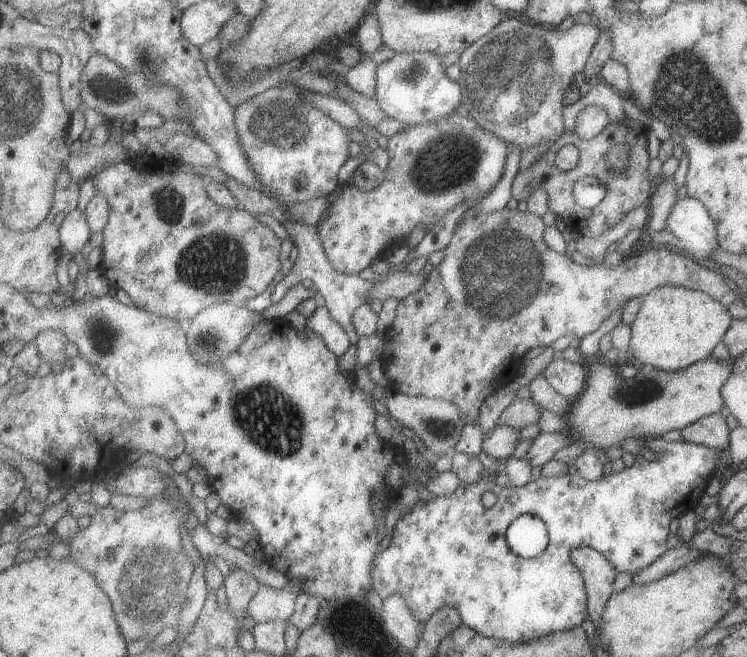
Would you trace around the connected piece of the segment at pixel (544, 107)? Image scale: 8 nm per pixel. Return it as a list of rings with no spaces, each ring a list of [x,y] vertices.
[[[514,18],[504,20],[504,22],[500,22],[500,26],[492,32],[492,34],[488,34],[476,42],[474,46],[468,48],[466,52],[462,53],[460,63],[463,68],[463,75],[460,80],[463,86],[463,94],[464,94],[464,104],[463,107],[466,112],[471,114],[472,116],[477,118],[477,121],[485,126],[488,129],[488,132],[494,132],[494,134],[499,134],[501,139],[506,140],[510,150],[512,148],[520,148],[520,154],[523,153],[524,150],[539,146],[540,143],[546,143],[552,146],[558,138],[562,138],[562,133],[564,130],[564,119],[563,119],[563,109],[566,105],[563,103],[566,92],[569,88],[572,88],[572,80],[574,78],[574,74],[578,74],[583,72],[584,66],[586,66],[586,62],[588,62],[588,57],[590,56],[590,52],[594,48],[598,37],[600,36],[601,28],[596,26],[594,23],[588,24],[578,24],[574,23],[574,25],[566,30],[561,30],[557,28],[547,28],[544,26],[540,26],[534,22],[530,22],[527,19],[522,18],[522,20],[516,20]]]

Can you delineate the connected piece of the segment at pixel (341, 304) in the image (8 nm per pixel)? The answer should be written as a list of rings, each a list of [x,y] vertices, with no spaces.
[[[290,222],[290,224],[286,224],[286,230],[289,232],[289,235],[295,239],[295,244],[299,249],[299,255],[294,264],[293,271],[275,286],[275,290],[271,296],[272,302],[278,303],[282,301],[283,298],[286,298],[286,294],[288,294],[296,284],[300,284],[302,280],[313,280],[325,297],[327,301],[326,306],[329,307],[332,316],[340,322],[340,325],[344,328],[351,342],[358,346],[362,340],[362,336],[360,332],[358,332],[356,324],[354,324],[354,314],[358,312],[358,308],[371,304],[370,292],[374,290],[374,286],[376,286],[380,280],[386,280],[386,278],[394,276],[394,274],[397,273],[396,268],[390,269],[382,276],[376,276],[373,280],[365,280],[360,274],[344,274],[344,272],[340,272],[340,270],[334,268],[334,264],[332,264],[332,260],[330,260],[328,256],[326,248],[324,248],[320,226],[310,226],[310,224],[306,224],[306,222]]]

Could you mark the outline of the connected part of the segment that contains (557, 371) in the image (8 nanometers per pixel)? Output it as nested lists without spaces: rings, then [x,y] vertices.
[[[561,357],[553,360],[543,375],[558,394],[571,402],[581,395],[586,386],[586,372],[582,362],[572,362]]]

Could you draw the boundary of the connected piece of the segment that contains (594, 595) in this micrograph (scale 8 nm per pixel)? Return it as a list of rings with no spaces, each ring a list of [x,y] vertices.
[[[574,548],[570,556],[585,580],[588,615],[592,618],[595,627],[600,628],[600,620],[608,599],[613,595],[613,583],[618,572],[596,549]]]

